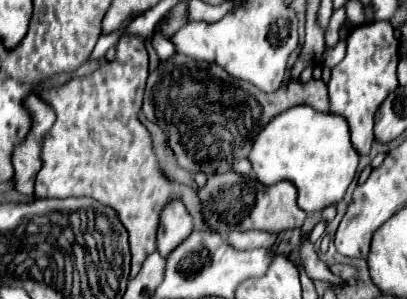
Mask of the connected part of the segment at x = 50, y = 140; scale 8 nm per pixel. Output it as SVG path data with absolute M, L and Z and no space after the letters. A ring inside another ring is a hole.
M126 34L116 44L114 62L102 64L88 76L74 76L62 86L38 92L38 96L56 112L56 122L42 138L42 170L35 178L34 195L38 199L88 196L114 208L130 234L130 276L136 276L144 258L156 250L160 210L170 200L182 198L196 218L196 228L206 228L200 220L200 200L196 198L196 192L170 180L162 172L152 150L152 136L138 120L148 78L148 52L144 42L144 38Z

